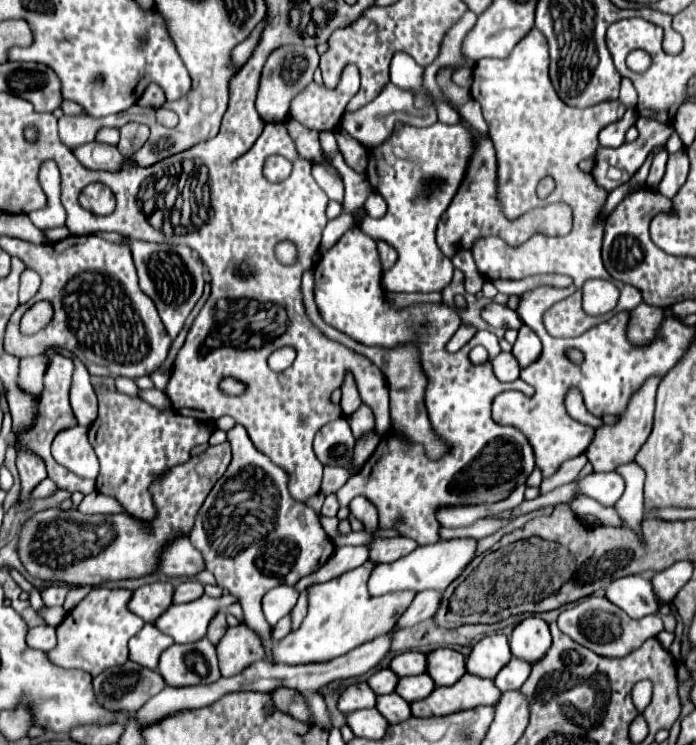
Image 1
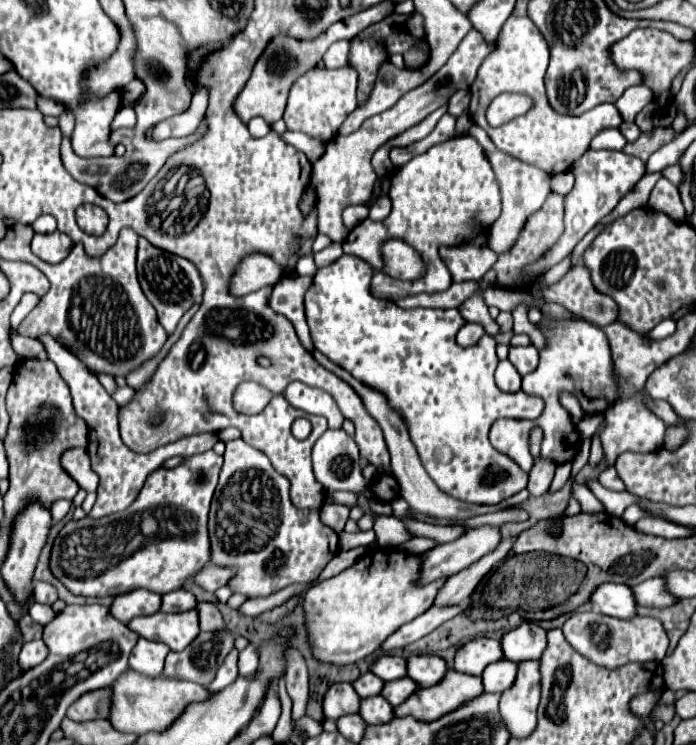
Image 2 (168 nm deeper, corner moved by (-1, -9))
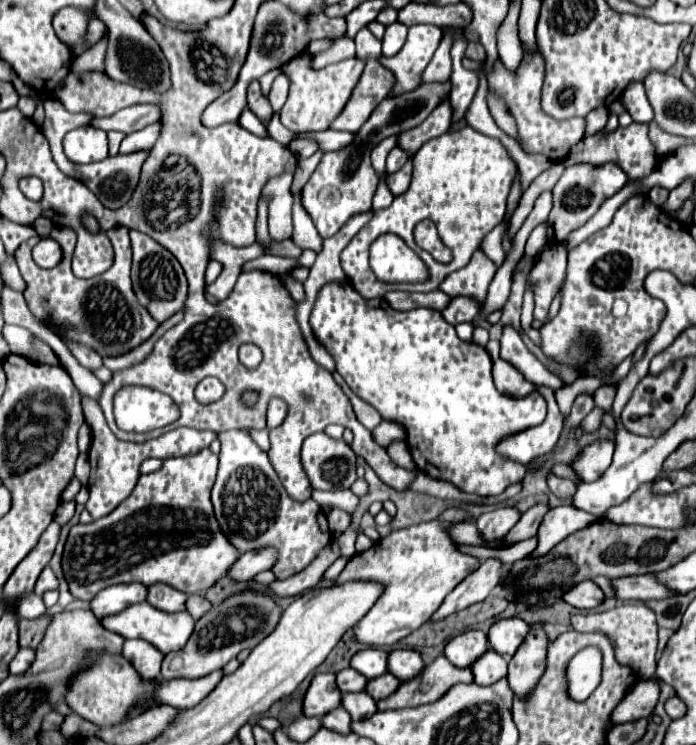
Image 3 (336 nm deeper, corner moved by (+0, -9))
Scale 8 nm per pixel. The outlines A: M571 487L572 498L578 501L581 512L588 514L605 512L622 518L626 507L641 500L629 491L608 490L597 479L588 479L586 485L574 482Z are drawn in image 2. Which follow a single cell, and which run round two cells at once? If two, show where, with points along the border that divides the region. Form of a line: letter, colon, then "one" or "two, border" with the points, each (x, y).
A: two, border (584, 486), (595, 497), (604, 511)

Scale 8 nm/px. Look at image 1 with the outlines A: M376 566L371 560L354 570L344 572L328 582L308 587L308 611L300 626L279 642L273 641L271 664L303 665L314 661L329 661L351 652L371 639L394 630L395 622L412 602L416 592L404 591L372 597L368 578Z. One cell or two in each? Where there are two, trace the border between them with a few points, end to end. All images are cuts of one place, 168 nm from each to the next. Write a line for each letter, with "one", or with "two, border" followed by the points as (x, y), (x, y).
A: one

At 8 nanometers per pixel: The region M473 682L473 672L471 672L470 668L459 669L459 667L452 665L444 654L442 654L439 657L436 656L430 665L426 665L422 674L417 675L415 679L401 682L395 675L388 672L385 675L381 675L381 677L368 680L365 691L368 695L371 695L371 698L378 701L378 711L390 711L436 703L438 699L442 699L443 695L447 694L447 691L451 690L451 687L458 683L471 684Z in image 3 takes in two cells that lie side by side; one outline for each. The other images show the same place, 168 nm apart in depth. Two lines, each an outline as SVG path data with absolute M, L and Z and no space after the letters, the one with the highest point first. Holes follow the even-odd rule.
M442 654L436 656L430 665L426 665L422 674L417 675L415 679L402 682L399 690L390 698L377 702L378 711L415 708L436 703L458 683L473 682L473 672L470 668L459 669Z
M385 673L381 677L376 679L368 680L367 687L365 687L366 693L371 695L371 698L375 701L381 701L382 699L388 699L395 691L399 690L399 685L401 681L392 675L392 673Z

